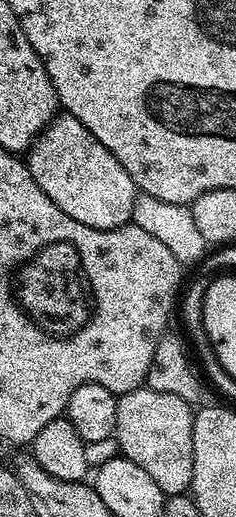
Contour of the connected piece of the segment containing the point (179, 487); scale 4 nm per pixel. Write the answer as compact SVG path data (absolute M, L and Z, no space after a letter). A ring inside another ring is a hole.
M140 388L128 394L118 395L117 420L114 437L119 438L122 457L133 460L161 488L164 495L186 494L193 480L193 413L192 403L181 400L181 396L169 396L169 392L153 392Z

